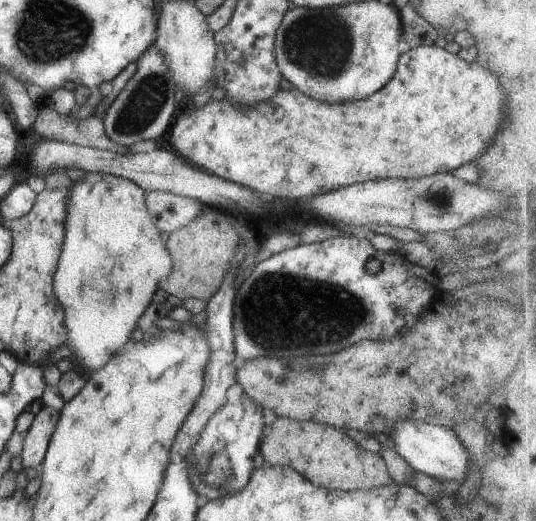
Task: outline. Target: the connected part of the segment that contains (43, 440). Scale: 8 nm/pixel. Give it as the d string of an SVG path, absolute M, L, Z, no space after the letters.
M43 406L35 414L30 428L25 432L23 451L21 452L24 468L33 467L37 470L42 466L47 448L56 428L59 412L53 407Z

